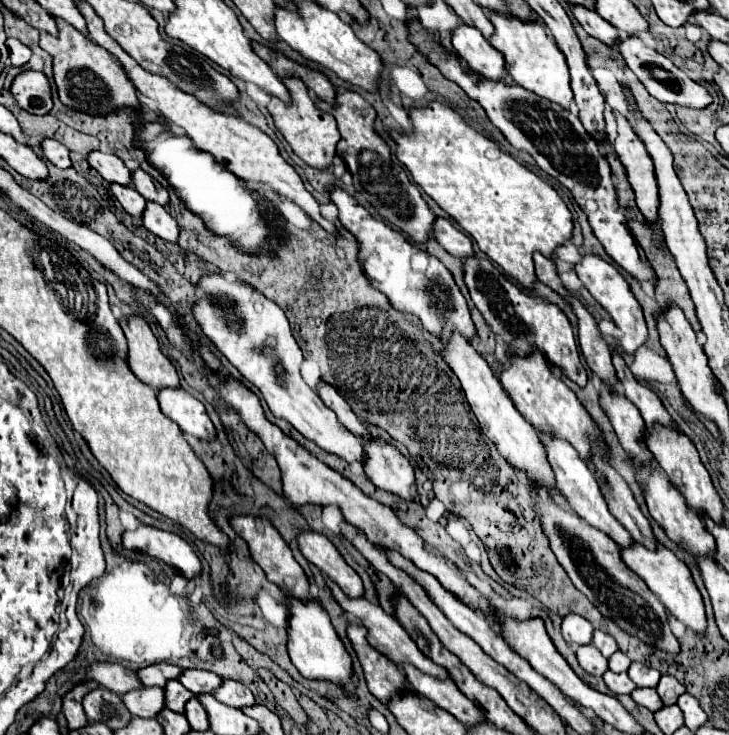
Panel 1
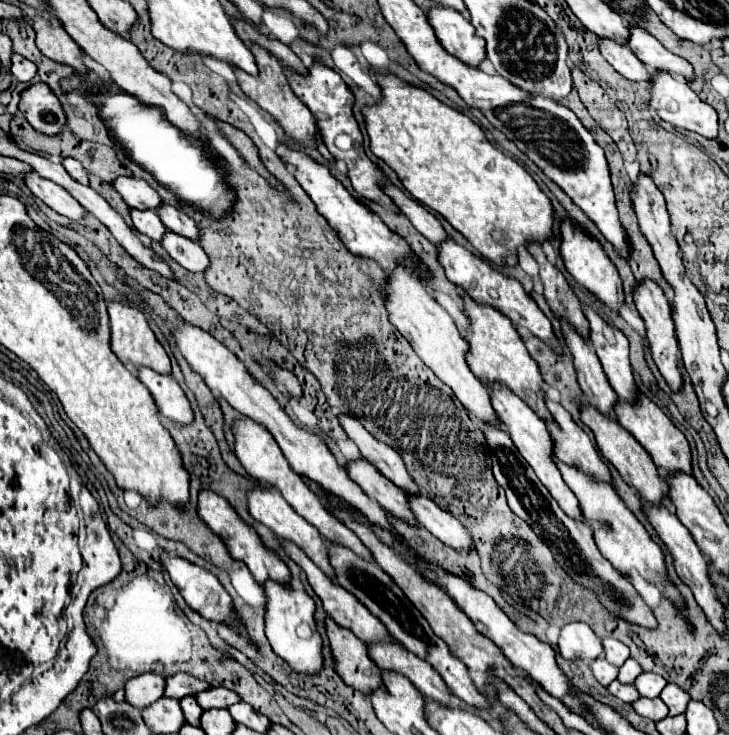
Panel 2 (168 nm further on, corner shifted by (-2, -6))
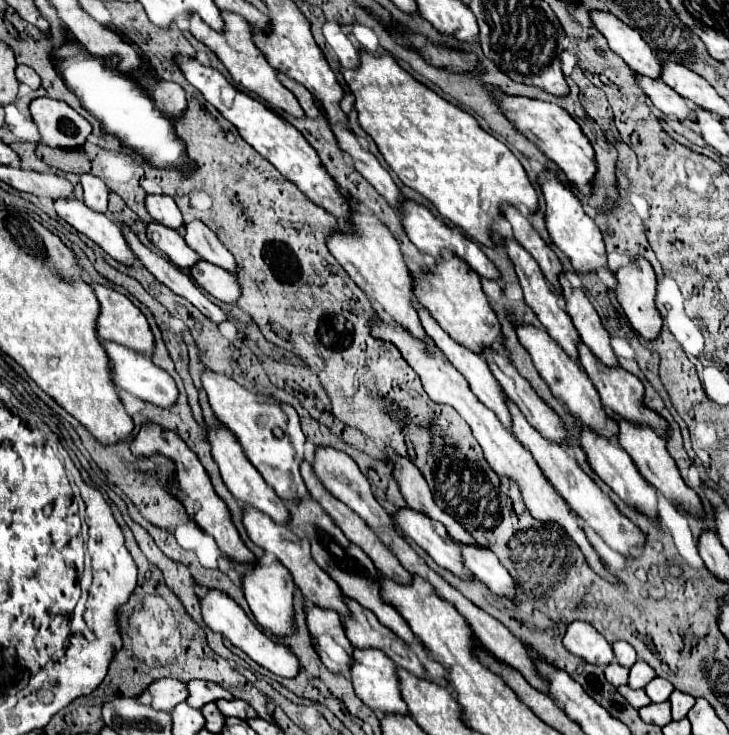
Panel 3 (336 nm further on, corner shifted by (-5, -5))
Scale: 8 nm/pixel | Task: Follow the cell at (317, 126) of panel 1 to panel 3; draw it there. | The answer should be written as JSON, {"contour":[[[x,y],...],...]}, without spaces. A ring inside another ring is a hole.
{"contour":[[[222,12],[222,18],[226,22],[226,28],[224,28],[224,32],[216,32],[210,26],[206,26],[198,16],[190,16],[190,32],[200,42],[204,42],[224,62],[224,66],[228,68],[232,80],[238,86],[242,86],[242,88],[258,94],[270,106],[280,106],[284,112],[288,112],[294,118],[304,118],[304,110],[298,104],[296,96],[278,80],[278,72],[266,62],[266,56],[254,44],[254,40],[252,40],[252,26],[242,16],[238,16],[238,14]]]}

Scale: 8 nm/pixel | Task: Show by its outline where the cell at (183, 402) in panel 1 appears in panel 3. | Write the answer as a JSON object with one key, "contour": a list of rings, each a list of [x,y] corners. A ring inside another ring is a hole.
{"contour":[[[104,342],[104,348],[112,360],[112,370],[114,370],[114,382],[130,392],[132,396],[150,402],[154,406],[174,406],[174,402],[178,400],[178,386],[174,382],[174,378],[162,370],[160,366],[154,366],[154,362],[150,362],[150,358],[134,352],[134,350],[126,350],[126,346],[120,346],[116,342]]]}

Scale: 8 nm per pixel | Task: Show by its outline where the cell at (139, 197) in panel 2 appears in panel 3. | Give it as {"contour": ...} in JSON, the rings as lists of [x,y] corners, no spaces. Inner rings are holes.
{"contour":[[[148,194],[146,208],[148,208],[148,214],[152,216],[152,220],[156,220],[168,228],[178,230],[184,224],[182,214],[180,214],[174,198],[170,198],[166,194]]]}

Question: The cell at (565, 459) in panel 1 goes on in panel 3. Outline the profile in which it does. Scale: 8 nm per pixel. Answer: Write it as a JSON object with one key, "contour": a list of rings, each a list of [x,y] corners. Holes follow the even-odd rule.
{"contour":[[[416,306],[416,310],[418,310],[418,314],[420,314],[420,320],[422,320],[422,326],[424,326],[426,334],[428,334],[428,336],[434,340],[434,344],[448,356],[448,360],[454,364],[454,368],[468,380],[468,384],[470,384],[472,392],[478,396],[478,400],[482,400],[482,404],[488,406],[488,408],[498,416],[498,420],[502,422],[502,426],[506,426],[506,428],[510,430],[510,410],[508,410],[506,398],[504,398],[506,392],[502,390],[502,386],[498,386],[494,374],[490,374],[490,368],[486,366],[486,360],[484,360],[480,354],[474,354],[472,350],[468,350],[468,348],[456,344],[456,342],[438,326],[438,322],[430,316],[430,312],[422,310],[422,306]]]}

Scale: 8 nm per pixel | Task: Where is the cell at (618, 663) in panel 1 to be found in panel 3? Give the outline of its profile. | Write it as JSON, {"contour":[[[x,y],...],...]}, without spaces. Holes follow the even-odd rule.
{"contour":[[[638,660],[638,662],[630,668],[628,686],[630,686],[630,688],[644,688],[644,686],[654,678],[654,676],[656,676],[656,674],[654,674],[654,670],[652,670],[646,662]]]}

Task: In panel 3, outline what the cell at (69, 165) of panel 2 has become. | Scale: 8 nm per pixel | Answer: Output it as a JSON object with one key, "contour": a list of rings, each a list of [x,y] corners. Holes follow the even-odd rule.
{"contour":[[[80,174],[80,182],[84,188],[84,202],[96,212],[106,212],[108,206],[108,194],[106,194],[106,184],[92,176],[92,174]]]}

